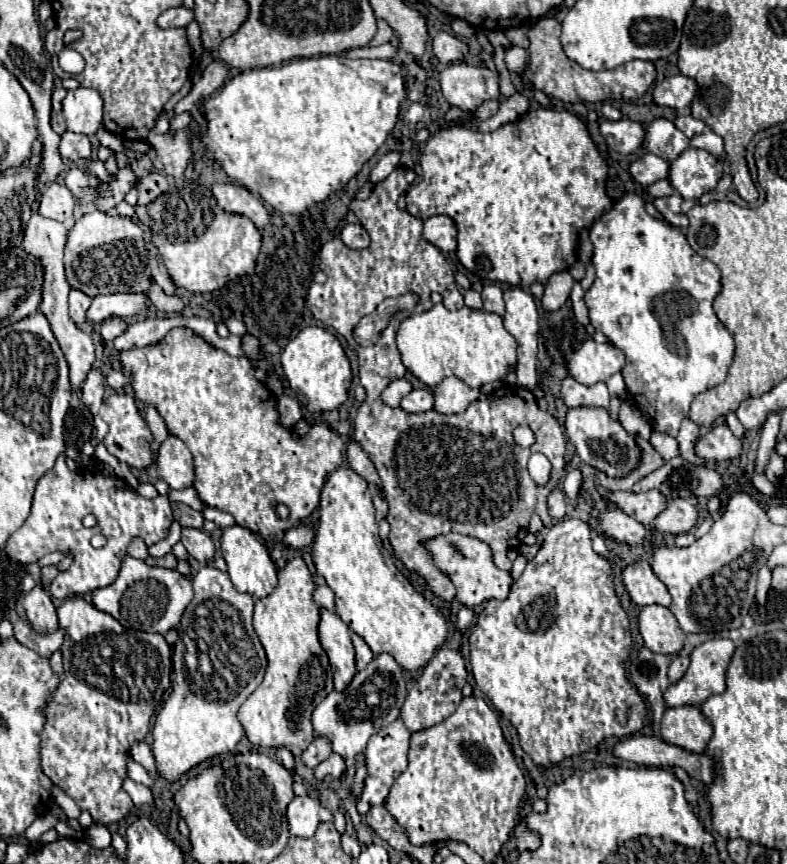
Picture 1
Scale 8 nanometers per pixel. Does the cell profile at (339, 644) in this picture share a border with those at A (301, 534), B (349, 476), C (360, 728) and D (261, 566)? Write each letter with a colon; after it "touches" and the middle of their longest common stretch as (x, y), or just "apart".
A: apart
B: touches (343, 622)
C: touches (348, 683)
D: apart

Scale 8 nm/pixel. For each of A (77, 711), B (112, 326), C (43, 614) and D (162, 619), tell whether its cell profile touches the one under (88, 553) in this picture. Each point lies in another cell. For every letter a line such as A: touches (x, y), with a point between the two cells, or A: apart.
A: touches (70, 597)
B: apart
C: touches (50, 595)
D: touches (114, 579)

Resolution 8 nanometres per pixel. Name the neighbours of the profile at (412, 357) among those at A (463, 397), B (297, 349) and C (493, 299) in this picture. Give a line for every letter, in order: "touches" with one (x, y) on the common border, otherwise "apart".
A: touches (459, 379)
B: apart
C: touches (492, 312)

